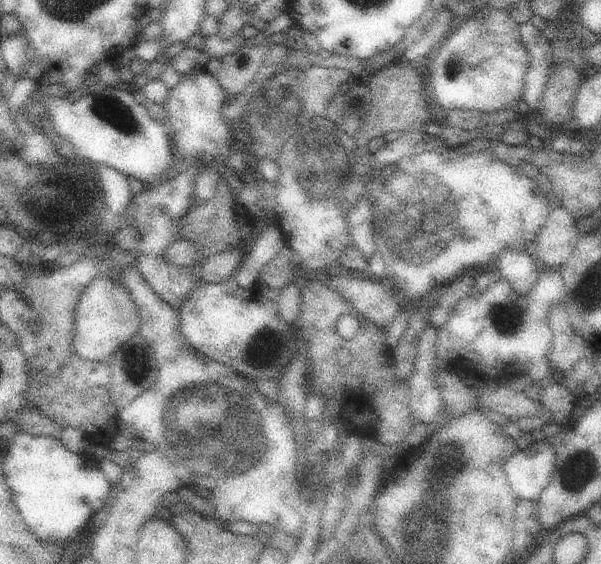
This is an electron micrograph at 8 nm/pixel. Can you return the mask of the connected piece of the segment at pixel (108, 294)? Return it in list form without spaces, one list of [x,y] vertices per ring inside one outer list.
[[[100,274],[96,280],[92,280],[84,292],[78,298],[78,304],[74,308],[74,352],[82,360],[92,360],[92,362],[104,362],[108,364],[114,356],[114,352],[130,338],[138,334],[140,328],[140,318],[138,318],[138,308],[134,306],[134,300],[126,286],[110,276],[110,274]]]

